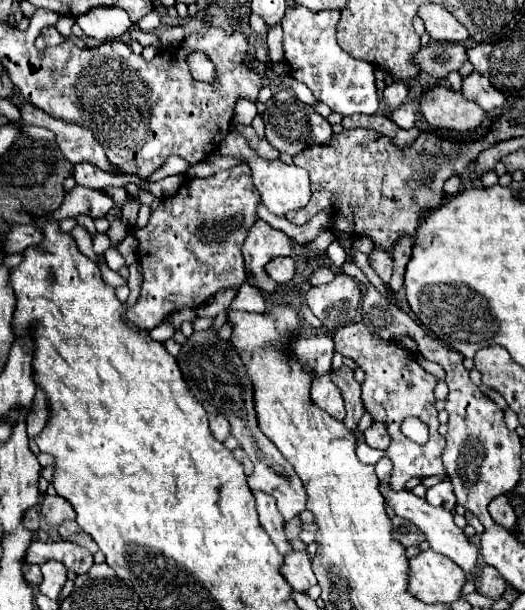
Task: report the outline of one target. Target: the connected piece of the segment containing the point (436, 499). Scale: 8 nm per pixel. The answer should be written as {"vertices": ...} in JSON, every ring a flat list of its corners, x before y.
{"vertices":[[443,480,435,486,431,486,427,490,427,502,433,504,433,506,441,506,445,510,451,510,455,506,455,494,453,494,453,488,451,488,451,482,449,480]]}

